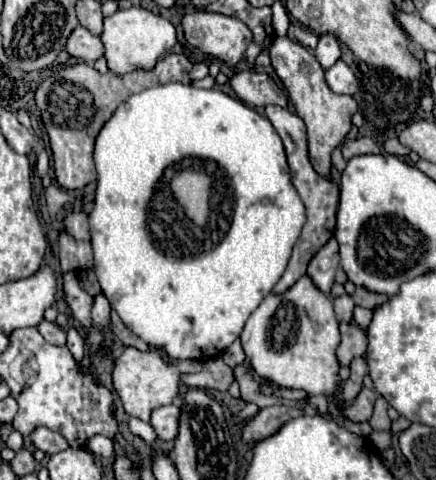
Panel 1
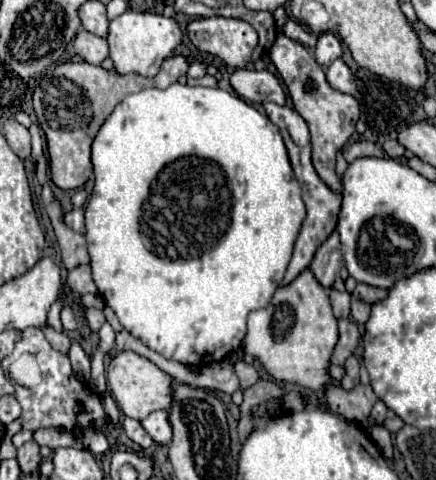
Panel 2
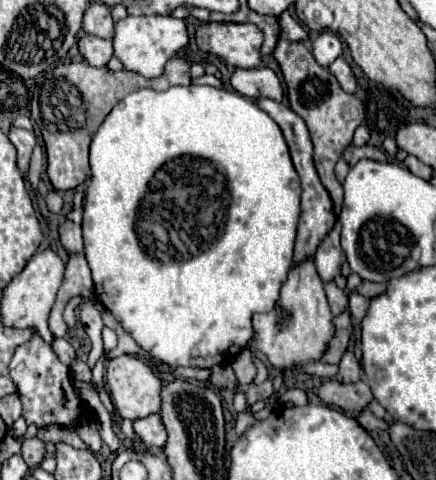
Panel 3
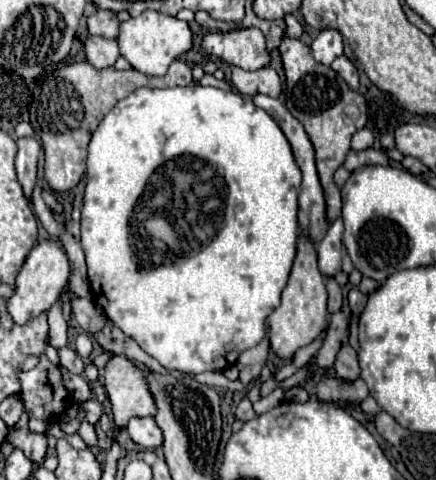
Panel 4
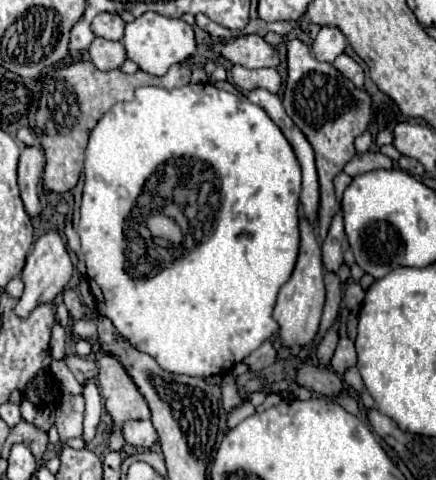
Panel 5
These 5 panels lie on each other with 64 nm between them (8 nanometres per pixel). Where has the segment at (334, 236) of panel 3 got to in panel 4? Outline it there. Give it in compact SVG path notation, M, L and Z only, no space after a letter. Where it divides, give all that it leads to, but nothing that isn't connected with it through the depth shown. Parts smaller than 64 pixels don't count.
M336 218L330 226L330 230L326 232L324 240L316 246L318 250L318 268L320 272L330 278L336 272L340 272L340 264L342 264L342 218Z

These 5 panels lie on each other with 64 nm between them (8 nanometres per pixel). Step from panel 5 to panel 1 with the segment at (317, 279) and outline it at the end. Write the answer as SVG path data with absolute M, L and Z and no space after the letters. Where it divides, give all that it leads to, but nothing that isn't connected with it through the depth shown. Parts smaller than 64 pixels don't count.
M302 276L284 294L268 294L262 300L262 304L246 320L246 326L240 338L242 338L246 358L250 360L250 366L254 374L258 374L260 378L268 380L270 384L278 388L304 390L308 396L322 394L328 400L336 400L338 390L340 390L340 378L338 378L340 364L336 364L336 348L340 344L338 320L334 316L332 300L326 294L322 294L308 276Z

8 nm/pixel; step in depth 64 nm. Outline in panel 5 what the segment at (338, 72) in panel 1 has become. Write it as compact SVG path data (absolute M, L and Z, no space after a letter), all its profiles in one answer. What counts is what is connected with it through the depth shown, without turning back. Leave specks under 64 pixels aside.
M340 54L340 56L334 60L334 68L336 68L338 72L342 72L348 80L352 80L352 84L356 84L356 88L362 88L362 84L364 84L364 70L362 70L360 64L354 62L350 56Z

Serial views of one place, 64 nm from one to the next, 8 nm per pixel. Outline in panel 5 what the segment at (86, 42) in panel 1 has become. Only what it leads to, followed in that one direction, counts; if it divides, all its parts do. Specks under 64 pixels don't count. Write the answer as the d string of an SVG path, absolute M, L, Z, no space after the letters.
M94 38L88 52L90 52L90 60L100 70L120 68L120 64L126 60L122 42L112 42L112 40L104 40L104 38Z

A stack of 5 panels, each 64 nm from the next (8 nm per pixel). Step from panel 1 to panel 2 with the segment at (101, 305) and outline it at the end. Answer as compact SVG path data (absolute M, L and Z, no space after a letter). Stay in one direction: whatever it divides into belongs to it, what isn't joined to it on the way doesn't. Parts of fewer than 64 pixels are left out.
M88 308L86 310L86 322L92 330L100 330L100 326L106 322L106 316L100 308Z

